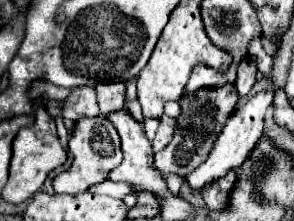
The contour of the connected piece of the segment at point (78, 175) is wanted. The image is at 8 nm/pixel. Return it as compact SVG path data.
M106 116L82 118L80 122L76 122L76 128L74 128L72 138L68 142L68 148L74 154L74 164L70 166L70 170L58 174L52 180L52 186L54 186L56 194L80 194L80 192L86 192L90 186L108 180L110 170L114 170L122 162L118 132L114 130L112 122Z

